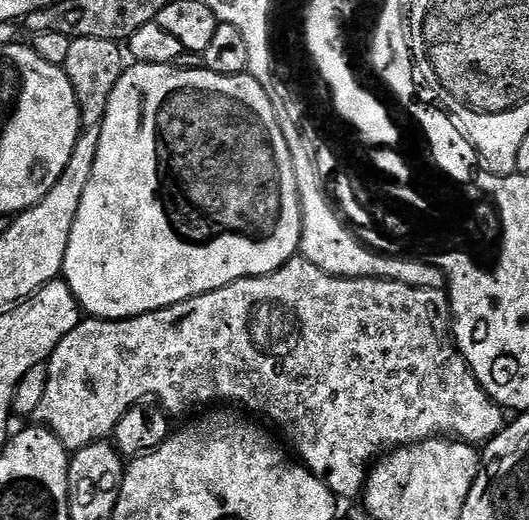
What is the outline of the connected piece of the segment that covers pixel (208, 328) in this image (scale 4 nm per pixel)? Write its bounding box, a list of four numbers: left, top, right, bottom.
[36,256,507,500]

